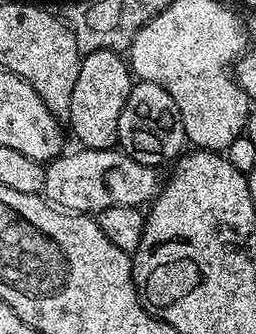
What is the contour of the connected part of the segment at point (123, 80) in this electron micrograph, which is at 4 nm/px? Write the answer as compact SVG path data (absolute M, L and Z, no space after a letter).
M99 49L82 55L79 78L75 78L75 91L71 93L71 110L67 117L81 148L103 150L118 143L119 114L123 114L123 106L127 106L134 83L135 77L120 51Z

